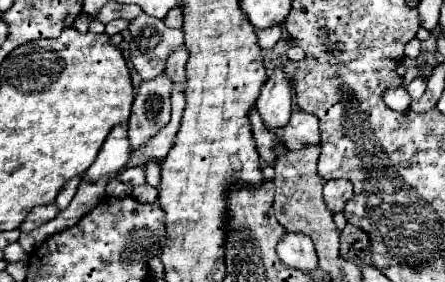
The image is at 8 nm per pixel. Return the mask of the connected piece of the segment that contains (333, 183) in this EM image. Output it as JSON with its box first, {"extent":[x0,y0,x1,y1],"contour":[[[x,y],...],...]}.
{"extent":[323,180,353,212],"contour":[[[327,180],[323,186],[323,198],[331,212],[343,212],[351,194],[353,186],[349,180]]]}

